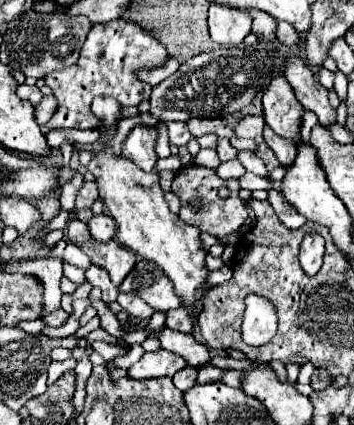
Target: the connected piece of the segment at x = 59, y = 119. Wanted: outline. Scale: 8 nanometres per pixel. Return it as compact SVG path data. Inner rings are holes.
M114 19L108 23L94 25L82 45L80 59L76 65L60 69L56 73L48 73L44 77L46 85L52 89L54 97L58 99L58 109L52 119L44 125L46 131L60 129L60 127L74 127L74 129L98 129L100 119L90 111L90 103L96 95L110 95L122 107L140 105L150 97L150 87L142 81L136 81L138 69L154 69L164 65L168 53L162 43L154 41L152 35L142 31L136 23Z

